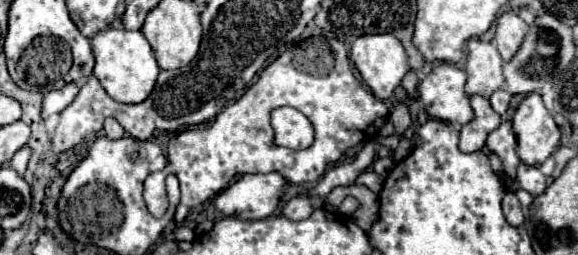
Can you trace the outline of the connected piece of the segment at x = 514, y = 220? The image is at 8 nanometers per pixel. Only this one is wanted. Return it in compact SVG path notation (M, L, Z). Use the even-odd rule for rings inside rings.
M513 192L505 194L501 206L503 206L503 214L505 214L505 218L511 226L521 226L523 224L523 210L521 210L521 204L519 204L519 200Z

